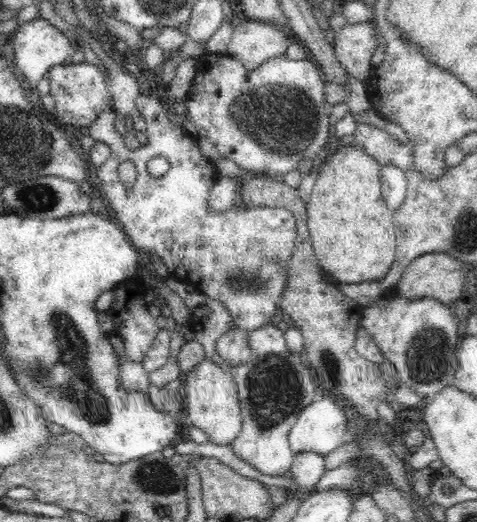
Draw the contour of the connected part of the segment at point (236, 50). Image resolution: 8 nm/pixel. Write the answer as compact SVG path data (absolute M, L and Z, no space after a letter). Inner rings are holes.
M242 19L233 29L228 55L254 70L269 58L285 55L292 40L267 22Z

